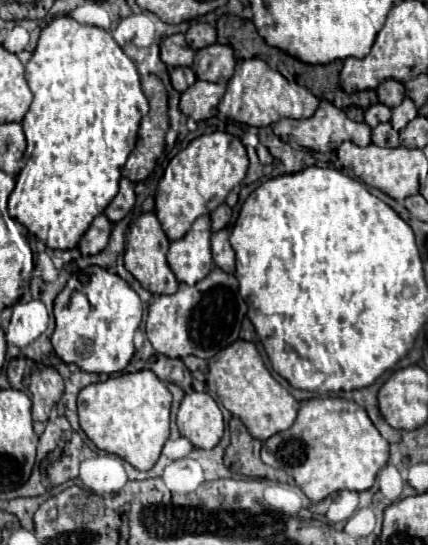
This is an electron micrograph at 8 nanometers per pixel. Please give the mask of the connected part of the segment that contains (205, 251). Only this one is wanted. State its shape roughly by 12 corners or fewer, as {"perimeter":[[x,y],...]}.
{"perimeter":[[201,216],[167,260],[179,282],[211,272],[211,218]]}

